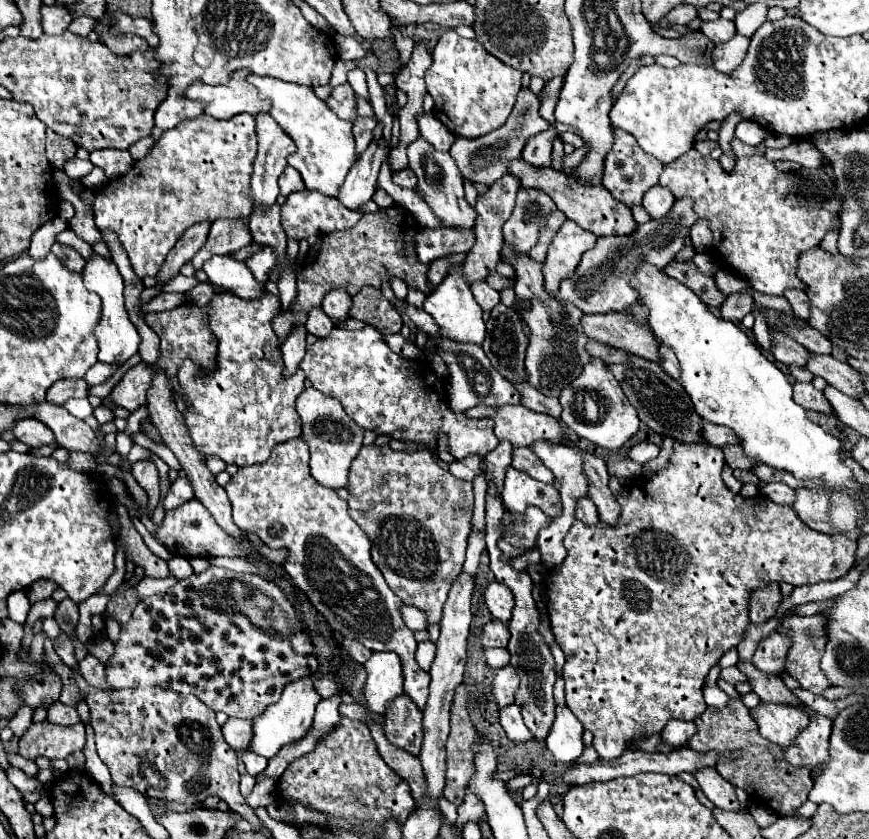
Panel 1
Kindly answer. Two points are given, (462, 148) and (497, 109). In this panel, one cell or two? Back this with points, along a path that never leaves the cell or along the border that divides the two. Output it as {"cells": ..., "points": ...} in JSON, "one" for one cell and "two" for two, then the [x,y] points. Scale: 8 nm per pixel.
{"cells":"two","points":[[456,136],[475,138],[499,129],[511,116],[522,88]]}

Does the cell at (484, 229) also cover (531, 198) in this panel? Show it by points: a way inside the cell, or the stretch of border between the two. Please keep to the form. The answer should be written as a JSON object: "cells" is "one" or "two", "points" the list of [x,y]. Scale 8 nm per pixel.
{"cells":"two","points":[[504,244],[503,225],[511,216],[515,206],[516,194],[521,187]]}

